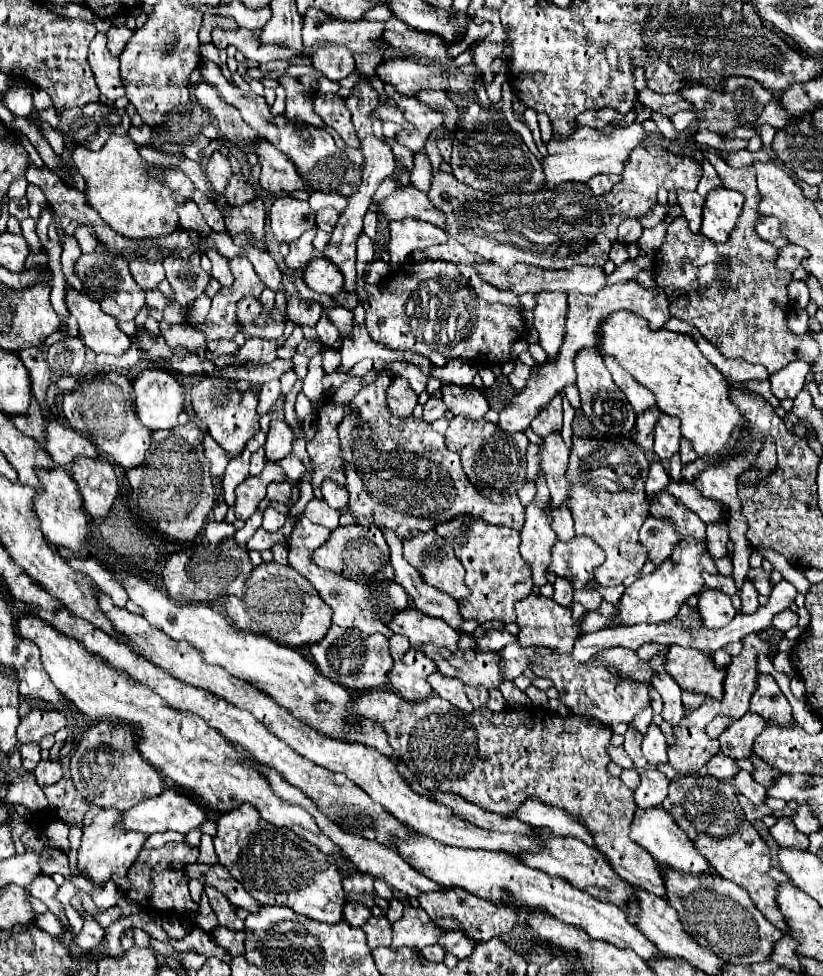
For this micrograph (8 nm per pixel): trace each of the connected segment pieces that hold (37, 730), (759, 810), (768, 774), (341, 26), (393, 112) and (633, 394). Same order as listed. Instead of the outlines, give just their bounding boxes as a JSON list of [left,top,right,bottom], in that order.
[[18,709,66,743],[738,795,770,823],[750,755,782,789],[302,9,382,55],[372,103,410,129],[602,355,654,413]]

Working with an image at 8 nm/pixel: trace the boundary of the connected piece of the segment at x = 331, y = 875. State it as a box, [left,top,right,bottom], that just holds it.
[214,805,348,925]

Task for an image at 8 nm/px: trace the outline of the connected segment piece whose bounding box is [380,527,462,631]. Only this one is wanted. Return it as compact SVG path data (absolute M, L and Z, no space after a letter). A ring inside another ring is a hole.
M380 527L386 543L390 547L390 563L394 567L394 581L398 585L404 587L404 591L410 595L412 603L416 609L420 609L426 615L438 617L442 621L446 621L450 627L454 627L456 631L460 631L460 623L462 617L458 615L458 603L450 597L450 595L442 595L442 591L438 591L436 587L428 585L422 575L418 573L416 567L412 567L404 555L402 555L402 539L398 537L396 531Z

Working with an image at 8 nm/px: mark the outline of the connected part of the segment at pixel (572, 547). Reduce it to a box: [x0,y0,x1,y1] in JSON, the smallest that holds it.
[548,535,606,589]

